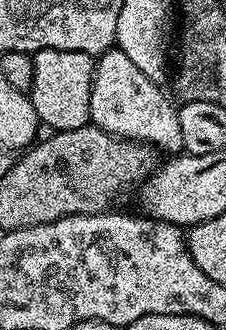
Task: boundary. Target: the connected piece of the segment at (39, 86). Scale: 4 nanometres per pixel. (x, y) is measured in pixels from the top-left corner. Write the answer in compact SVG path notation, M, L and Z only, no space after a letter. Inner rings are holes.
M41 49L31 55L33 77L31 78L31 104L37 109L37 117L44 128L52 132L81 129L91 123L89 97L93 93L95 59L89 53Z

